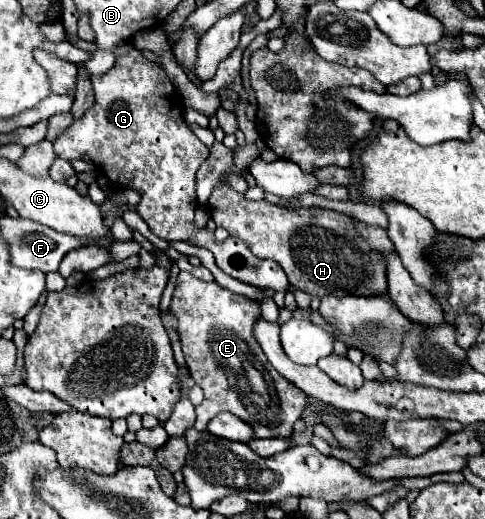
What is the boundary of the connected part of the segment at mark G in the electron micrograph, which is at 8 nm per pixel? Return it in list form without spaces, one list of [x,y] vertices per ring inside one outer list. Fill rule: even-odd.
[[[132,48],[126,56],[120,56],[116,64],[102,76],[92,78],[96,102],[86,114],[72,122],[56,140],[54,140],[54,152],[58,158],[64,160],[90,160],[98,170],[104,172],[104,176],[110,180],[116,188],[132,188],[140,192],[140,202],[136,206],[136,212],[144,218],[144,222],[150,226],[150,230],[164,238],[164,240],[192,240],[196,246],[212,250],[216,264],[220,270],[230,274],[232,278],[238,278],[240,282],[252,284],[256,288],[272,288],[272,290],[286,290],[288,278],[284,270],[274,260],[260,260],[254,254],[250,254],[248,246],[238,240],[230,238],[230,242],[216,242],[214,234],[208,230],[198,230],[194,226],[194,210],[198,206],[196,200],[196,172],[200,164],[208,158],[208,148],[198,140],[198,136],[182,122],[182,100],[176,96],[176,88],[168,80],[166,72],[160,64],[150,62],[142,56],[138,48]]]

